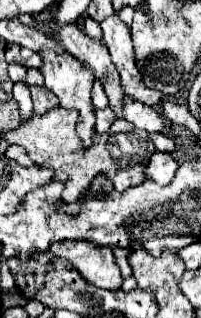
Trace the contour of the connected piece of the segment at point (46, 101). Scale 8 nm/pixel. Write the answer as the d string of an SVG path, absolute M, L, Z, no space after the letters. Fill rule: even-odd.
M28 85L28 89L30 89L32 103L34 103L34 113L46 113L52 107L58 107L58 99L49 90L38 85Z

